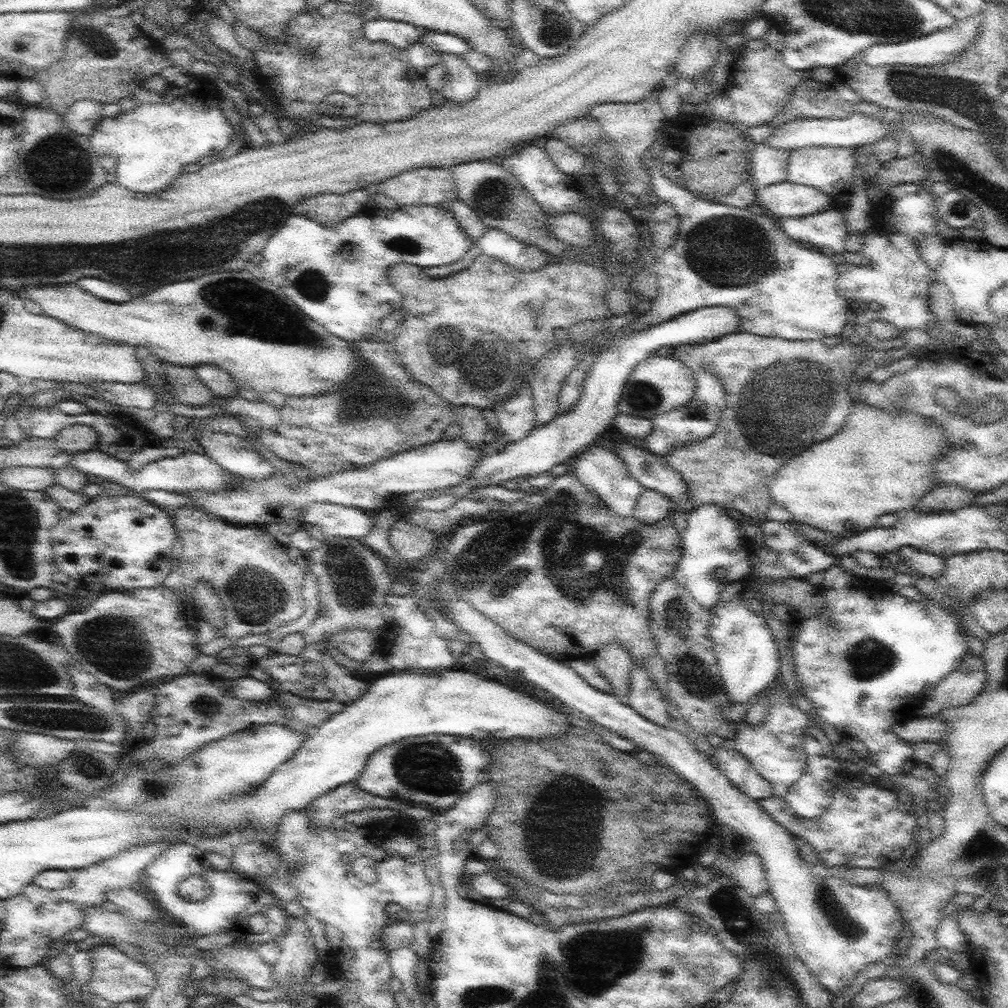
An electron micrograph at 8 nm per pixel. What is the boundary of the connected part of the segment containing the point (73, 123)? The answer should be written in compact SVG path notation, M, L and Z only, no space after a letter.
M95 100L76 101L63 114L67 125L75 133L90 136L105 116L106 104Z

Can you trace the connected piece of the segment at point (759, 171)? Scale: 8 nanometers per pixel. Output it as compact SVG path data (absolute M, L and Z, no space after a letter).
M766 144L752 147L750 174L751 180L754 180L754 188L762 190L767 186L784 182L787 179L790 155L788 149Z

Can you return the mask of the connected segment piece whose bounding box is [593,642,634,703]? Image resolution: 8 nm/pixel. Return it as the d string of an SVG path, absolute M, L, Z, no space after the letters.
M613 642L599 650L593 659L599 671L608 679L612 687L611 693L616 699L626 703L630 692L630 675L634 665L626 647L619 642Z

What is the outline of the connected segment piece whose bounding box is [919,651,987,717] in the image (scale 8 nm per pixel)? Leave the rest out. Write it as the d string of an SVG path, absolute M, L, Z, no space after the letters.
M969 652L960 666L935 686L935 692L926 698L919 715L934 716L944 709L966 707L984 690L986 679L982 656Z

